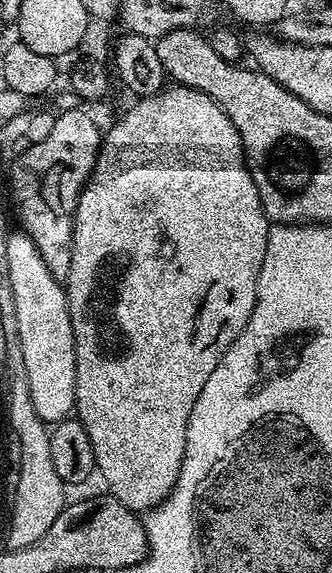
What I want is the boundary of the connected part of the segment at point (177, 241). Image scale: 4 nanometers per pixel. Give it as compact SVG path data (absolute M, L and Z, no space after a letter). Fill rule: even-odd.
M168 86L153 96L139 97L135 103L136 105L134 105L109 132L107 129L107 131L103 133L96 165L92 167L92 173L88 175L88 181L84 184L84 188L81 190L80 196L76 200L76 215L72 217L72 253L70 254L70 270L66 277L66 291L68 294L70 322L74 326L74 346L76 347L75 415L82 422L82 426L86 426L86 434L90 434L90 446L94 446L96 467L99 475L104 475L104 484L108 487L105 489L107 489L114 498L118 498L118 502L125 504L129 510L137 514L144 514L158 507L158 505L172 493L172 488L180 477L180 468L184 464L184 451L186 450L186 434L188 433L190 410L194 410L194 402L198 398L198 394L202 394L202 386L206 386L206 378L210 378L210 374L214 374L214 366L218 366L222 354L231 346L234 342L234 338L238 338L238 334L242 334L246 322L250 322L250 314L254 310L254 302L256 301L258 274L262 270L262 262L266 258L266 242L268 241L270 221L264 214L264 207L260 201L260 195L258 194L258 186L254 186L254 178L252 177L249 165L246 163L244 145L240 142L238 130L230 122L230 118L222 110L222 106L218 106L218 102L214 102L209 96L193 88Z

